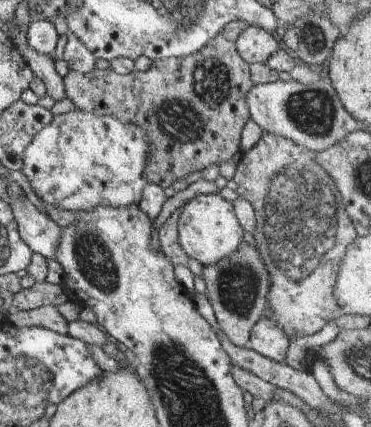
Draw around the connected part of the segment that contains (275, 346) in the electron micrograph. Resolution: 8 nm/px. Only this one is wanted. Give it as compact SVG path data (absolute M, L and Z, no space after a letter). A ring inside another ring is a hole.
M265 316L252 328L249 347L275 362L286 364L288 344L286 334Z

